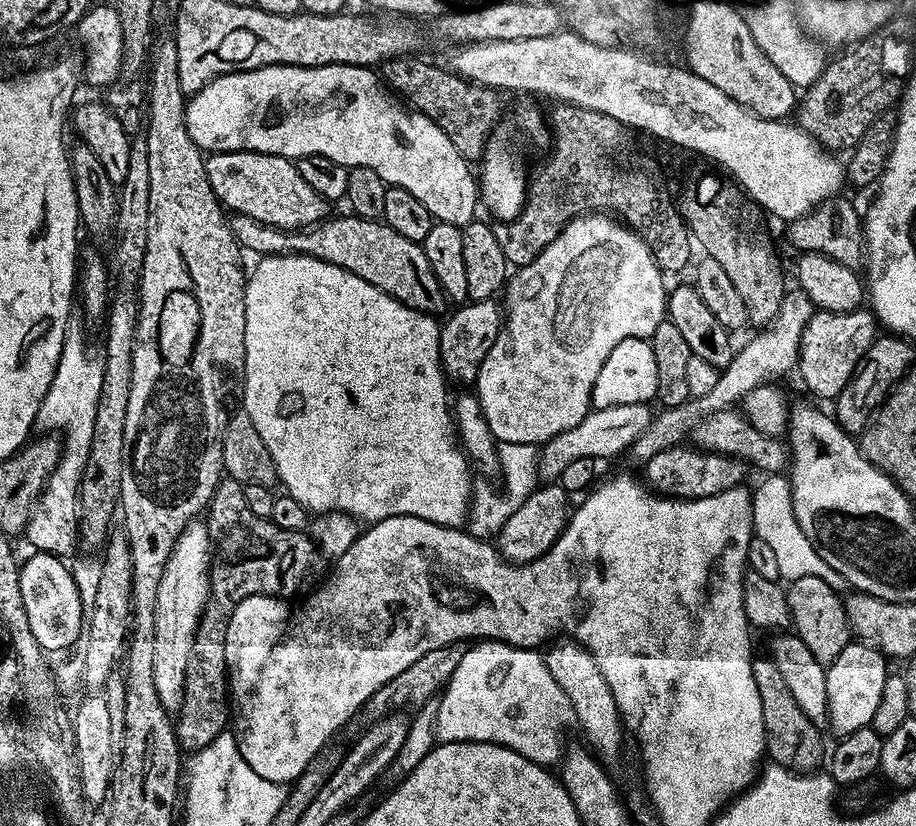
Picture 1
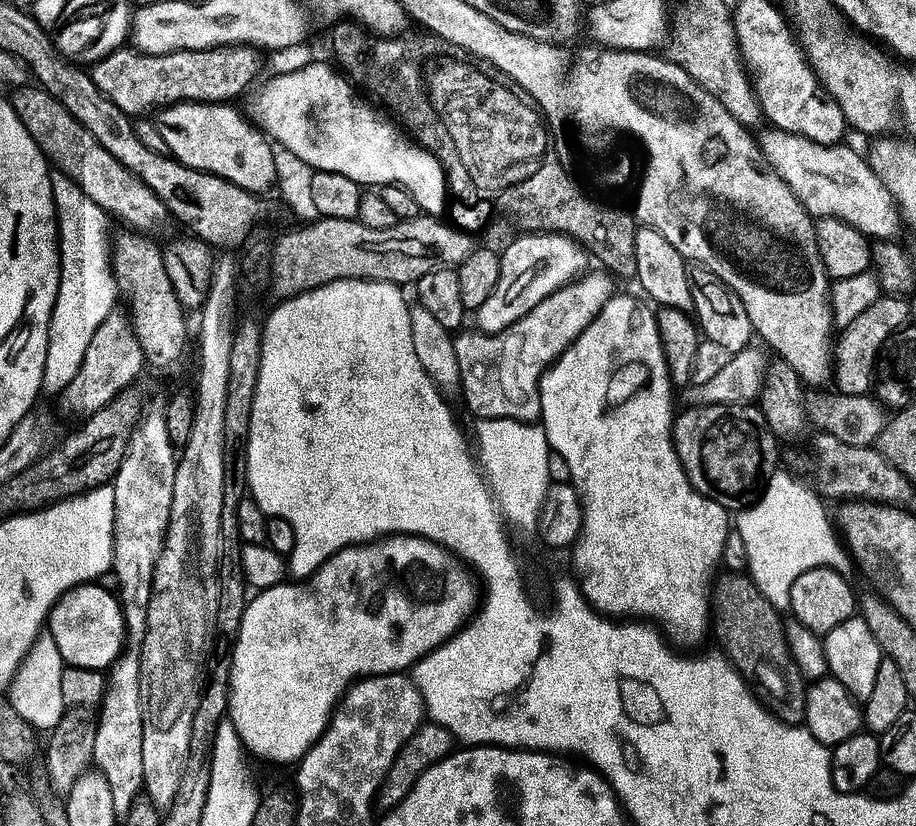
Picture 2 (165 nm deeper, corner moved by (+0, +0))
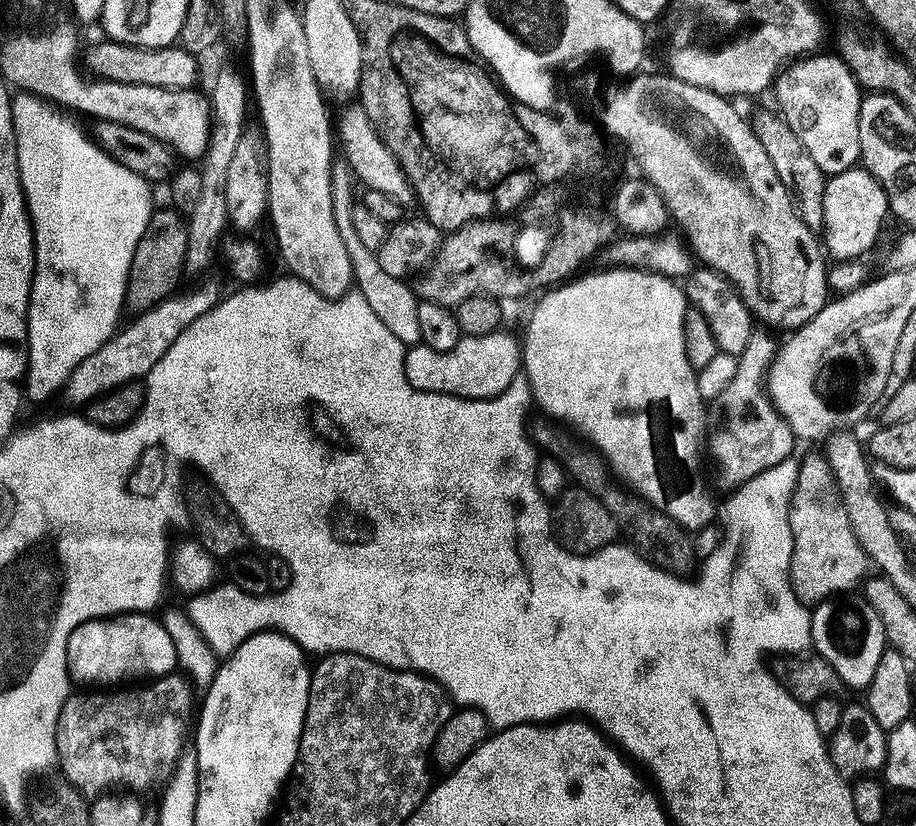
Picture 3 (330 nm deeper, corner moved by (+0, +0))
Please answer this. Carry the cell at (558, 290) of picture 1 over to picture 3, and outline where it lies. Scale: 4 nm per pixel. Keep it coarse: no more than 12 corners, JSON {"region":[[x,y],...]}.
{"region":[[501,330],[449,352],[409,347],[420,392],[492,400],[521,375],[522,344]]}

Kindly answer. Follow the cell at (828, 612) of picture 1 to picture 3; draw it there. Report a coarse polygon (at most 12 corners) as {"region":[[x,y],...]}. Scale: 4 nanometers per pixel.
{"region":[[827,456],[803,457],[792,589],[805,606],[869,579]]}

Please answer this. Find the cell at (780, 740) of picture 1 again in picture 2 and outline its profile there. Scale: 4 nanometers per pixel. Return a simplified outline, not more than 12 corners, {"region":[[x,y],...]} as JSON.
{"region":[[751,577],[714,584],[714,636],[784,724],[806,681],[785,621]]}

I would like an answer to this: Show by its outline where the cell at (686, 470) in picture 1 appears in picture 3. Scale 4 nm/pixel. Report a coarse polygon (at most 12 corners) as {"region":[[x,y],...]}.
{"region":[[760,331],[718,402],[710,456],[731,490],[793,459],[766,387],[778,341]]}

